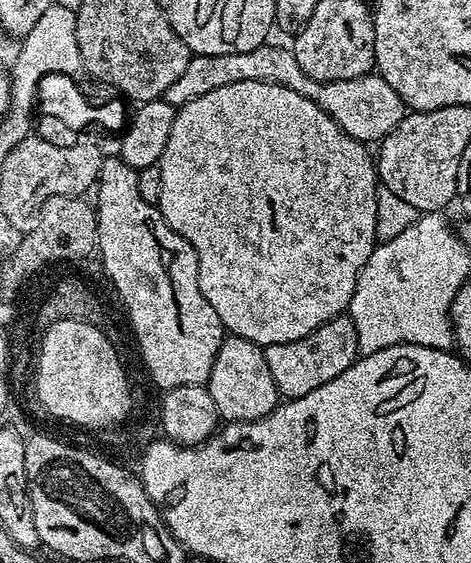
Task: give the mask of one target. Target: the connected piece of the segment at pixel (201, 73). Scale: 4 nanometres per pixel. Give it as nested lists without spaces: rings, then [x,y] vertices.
[[[265,43],[254,47],[254,51],[238,51],[230,55],[193,55],[190,63],[186,63],[186,71],[183,75],[174,79],[174,83],[170,83],[170,87],[166,87],[163,100],[179,107],[190,103],[190,99],[198,99],[198,95],[206,95],[206,91],[214,91],[214,87],[226,87],[226,83],[273,81],[276,85],[290,87],[290,91],[298,91],[298,95],[306,95],[306,99],[318,103],[318,107],[322,107],[322,111],[326,111],[326,115],[330,115],[330,119],[334,119],[334,123],[338,123],[338,127],[342,127],[342,131],[346,131],[346,135],[365,143],[383,141],[386,135],[390,135],[390,131],[394,131],[394,127],[398,127],[398,123],[402,123],[406,112],[404,100],[400,98],[398,91],[394,91],[394,87],[390,87],[390,83],[386,83],[386,79],[382,79],[375,72],[362,75],[358,79],[319,81],[306,75],[306,71],[302,71],[302,67],[298,67],[298,59],[292,54],[291,48],[284,46],[283,49],[280,45],[272,44]]]

